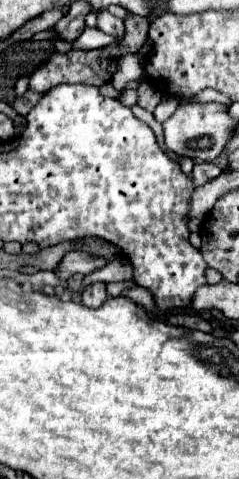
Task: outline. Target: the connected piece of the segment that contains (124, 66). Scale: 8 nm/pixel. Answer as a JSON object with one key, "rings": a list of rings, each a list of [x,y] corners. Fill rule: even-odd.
{"rings":[[[126,54],[119,58],[119,66],[114,75],[114,89],[124,91],[128,85],[132,85],[140,75],[144,73],[143,60],[139,55]]]}

